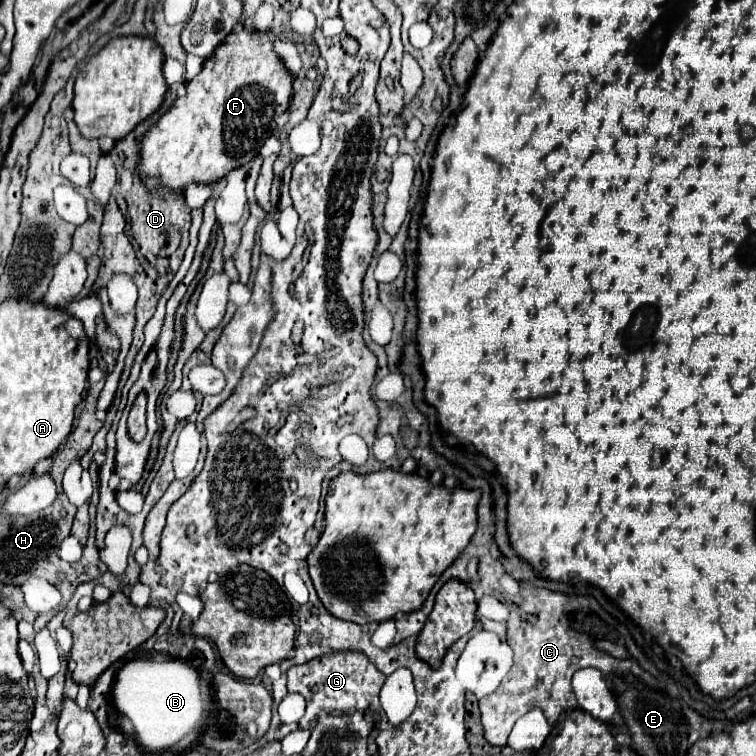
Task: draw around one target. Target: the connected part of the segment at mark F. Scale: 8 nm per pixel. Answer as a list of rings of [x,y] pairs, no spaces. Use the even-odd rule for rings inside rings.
[[[244,26],[234,28],[224,44],[220,44],[208,60],[204,60],[200,74],[196,74],[186,84],[186,94],[176,98],[172,108],[158,120],[150,132],[142,138],[142,162],[140,178],[154,190],[156,186],[168,186],[172,190],[184,192],[190,184],[214,184],[224,178],[230,170],[244,166],[254,156],[258,156],[262,144],[276,130],[278,116],[288,108],[292,96],[294,76],[284,68],[284,62],[274,52],[274,38],[270,32],[248,30]]]

